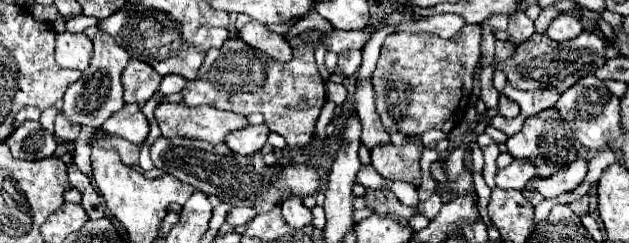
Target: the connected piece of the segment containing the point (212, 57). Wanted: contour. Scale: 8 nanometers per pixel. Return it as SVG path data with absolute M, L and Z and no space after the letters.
M316 29L304 31L300 37L302 37L302 45L296 45L292 49L292 59L288 63L274 61L272 57L266 57L266 53L258 53L258 49L250 49L240 39L228 39L222 45L222 49L210 49L200 67L200 79L188 81L182 91L184 103L190 107L214 105L216 109L230 109L240 115L262 113L270 131L282 135L290 147L308 145L314 137L314 127L316 127L318 115L322 111L322 105L326 103L326 87L318 73L316 61L314 61L314 49L310 49L310 41L314 41L314 37L318 37L318 31Z

